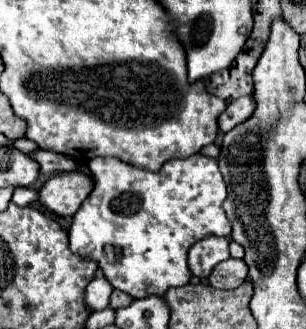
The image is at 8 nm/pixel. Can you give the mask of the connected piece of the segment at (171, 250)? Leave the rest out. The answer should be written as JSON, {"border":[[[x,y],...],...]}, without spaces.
{"border":[[[202,154],[184,160],[176,158],[168,160],[158,172],[132,168],[116,158],[92,158],[88,168],[94,176],[94,188],[72,218],[68,230],[70,250],[80,258],[98,262],[104,278],[132,298],[144,298],[148,294],[162,296],[168,288],[188,284],[192,276],[186,262],[190,246],[206,236],[230,236],[230,222],[222,208],[222,202],[226,200],[226,184],[216,158],[206,158]]]}

